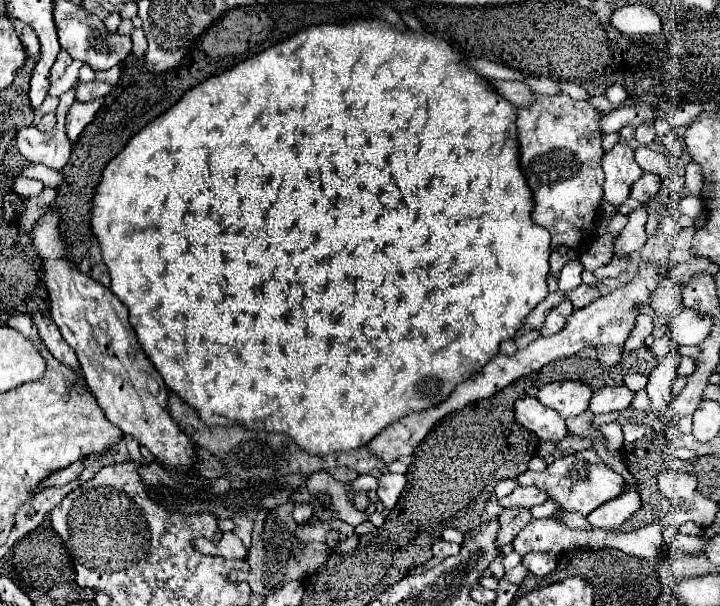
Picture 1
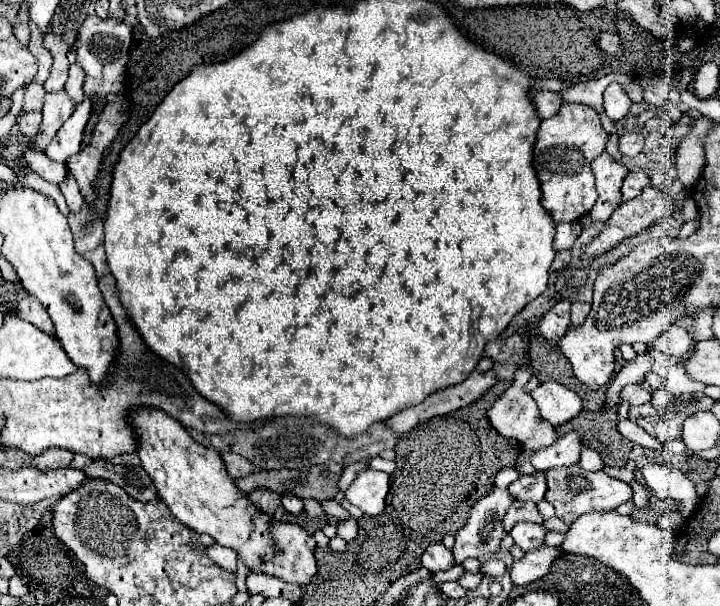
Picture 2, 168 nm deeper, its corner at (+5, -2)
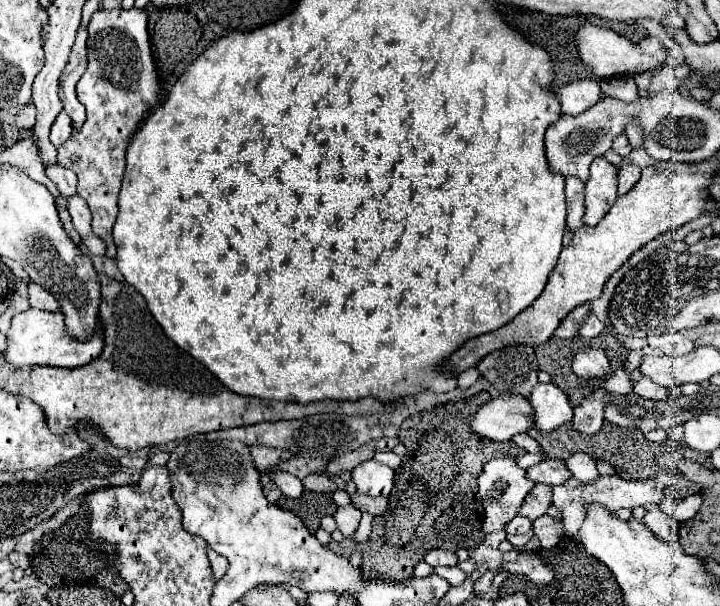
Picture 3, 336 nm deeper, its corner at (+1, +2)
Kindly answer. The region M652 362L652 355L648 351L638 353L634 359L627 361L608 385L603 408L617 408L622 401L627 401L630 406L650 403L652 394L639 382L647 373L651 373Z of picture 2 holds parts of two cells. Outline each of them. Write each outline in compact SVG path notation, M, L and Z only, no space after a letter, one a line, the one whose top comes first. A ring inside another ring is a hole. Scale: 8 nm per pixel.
M648 351L638 353L634 359L627 361L608 385L603 408L617 408L621 389L627 384L636 384L643 380L647 373L651 373L652 362L652 355Z
M627 384L621 389L618 403L627 401L630 406L639 406L650 403L651 397L652 394L643 386L643 384Z

